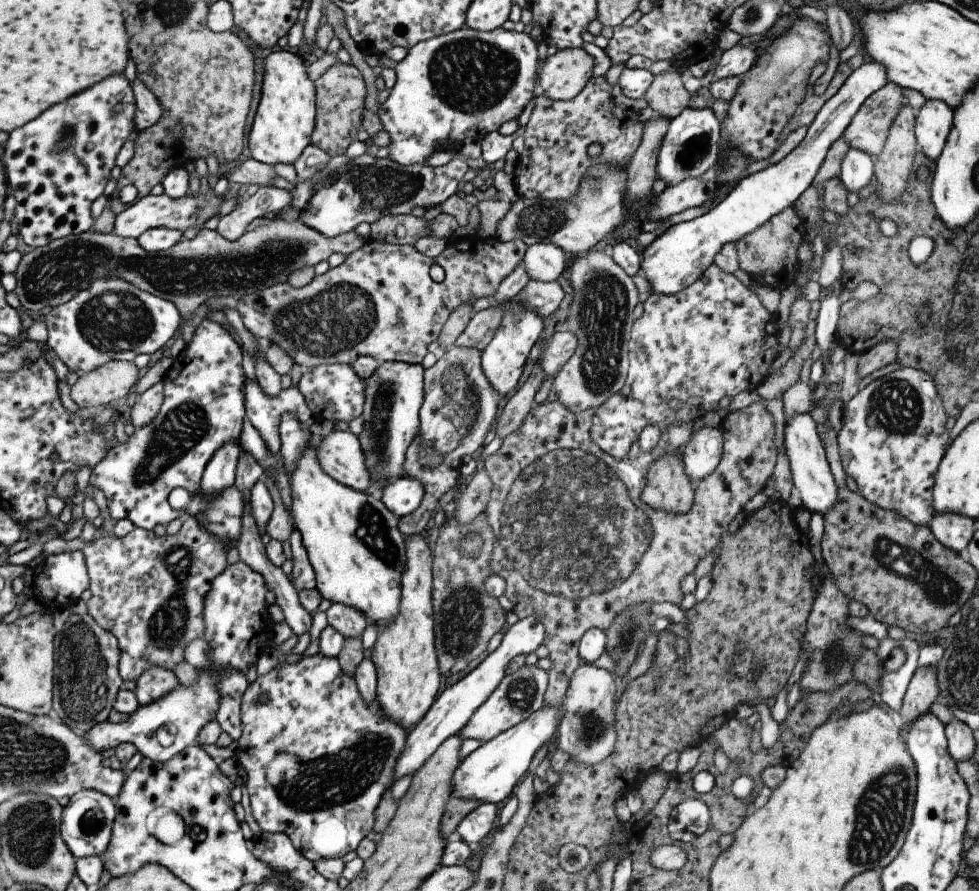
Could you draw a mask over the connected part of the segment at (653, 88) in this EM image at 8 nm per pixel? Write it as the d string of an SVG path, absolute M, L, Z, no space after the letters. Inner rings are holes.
M677 70L654 76L644 97L648 107L667 121L676 118L688 108L690 99Z

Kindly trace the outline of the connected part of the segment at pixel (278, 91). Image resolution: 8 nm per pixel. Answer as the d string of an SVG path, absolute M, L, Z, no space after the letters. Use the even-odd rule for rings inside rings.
M283 48L271 51L264 58L261 99L247 134L249 156L256 162L270 165L293 165L303 148L310 144L313 133L316 101L314 85L306 76L307 59L297 51Z

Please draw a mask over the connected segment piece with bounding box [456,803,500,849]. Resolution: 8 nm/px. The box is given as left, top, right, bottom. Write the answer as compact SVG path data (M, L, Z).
M481 803L470 811L456 827L461 841L474 849L497 823L499 805Z

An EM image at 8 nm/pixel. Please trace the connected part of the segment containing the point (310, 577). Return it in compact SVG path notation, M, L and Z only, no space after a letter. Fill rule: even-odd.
M294 525L292 526L292 532L289 534L288 539L293 564L290 576L294 590L316 589L316 581L312 567L309 565L306 551L301 543L301 536Z

